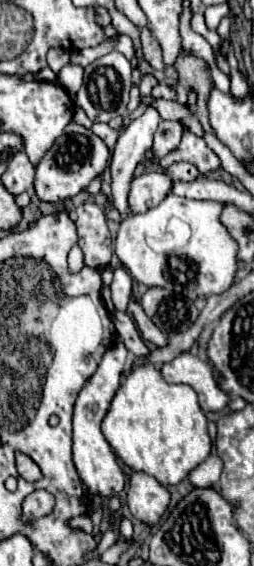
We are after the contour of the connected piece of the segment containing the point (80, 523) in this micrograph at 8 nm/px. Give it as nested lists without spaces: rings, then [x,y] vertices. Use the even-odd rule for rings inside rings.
[[[87,514],[71,518],[71,520],[69,520],[69,526],[75,528],[75,530],[83,530],[83,532],[87,532],[87,534],[93,532],[93,522],[91,522],[91,518],[89,518]]]

